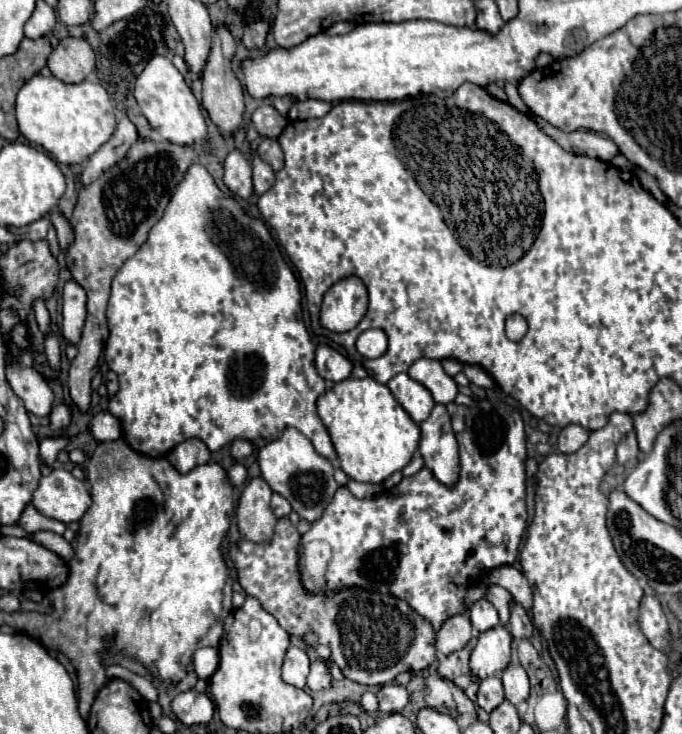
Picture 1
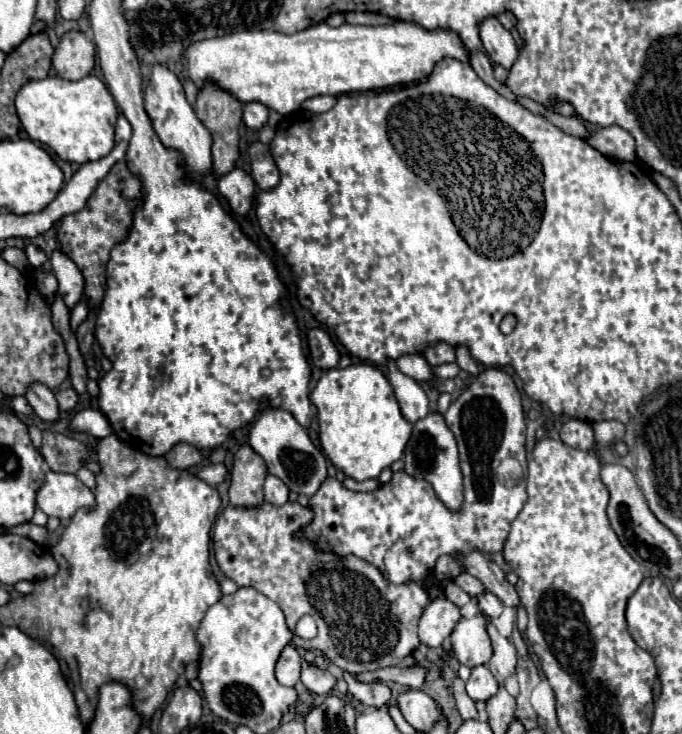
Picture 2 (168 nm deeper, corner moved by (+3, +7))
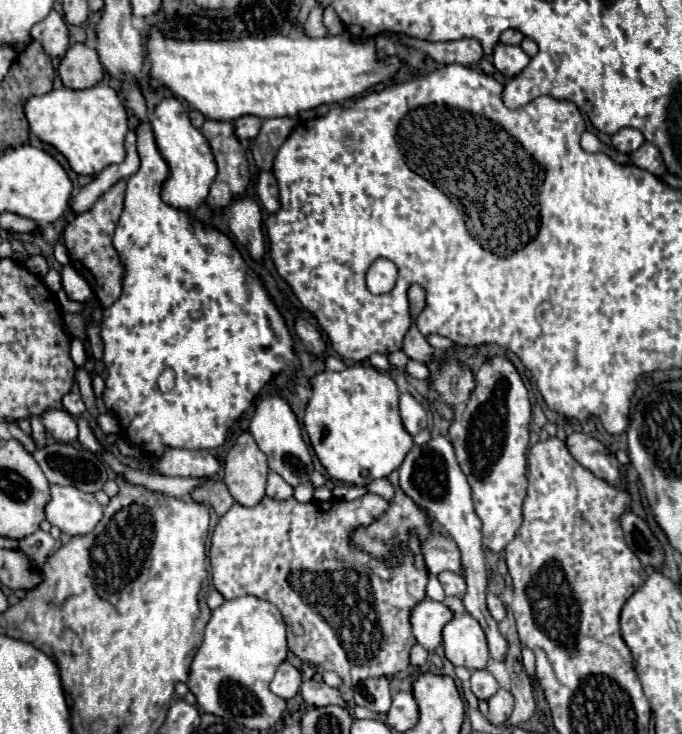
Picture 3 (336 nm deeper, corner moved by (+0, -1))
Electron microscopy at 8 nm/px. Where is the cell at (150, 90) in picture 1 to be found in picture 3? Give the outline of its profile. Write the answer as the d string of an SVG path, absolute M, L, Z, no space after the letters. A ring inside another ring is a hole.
M174 96L164 98L156 106L156 110L150 118L150 124L154 130L156 146L162 154L162 158L170 166L170 176L162 186L162 200L180 210L196 210L206 200L208 188L216 176L216 162L214 162L208 140L202 136L202 132L198 128L192 126L184 104Z

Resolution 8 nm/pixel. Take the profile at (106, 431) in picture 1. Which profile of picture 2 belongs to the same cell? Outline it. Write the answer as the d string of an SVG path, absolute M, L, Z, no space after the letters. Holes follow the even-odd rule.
M81 410L79 414L75 414L71 428L81 430L81 432L89 432L95 438L105 438L111 434L109 422L103 416L103 412L99 412L99 410Z

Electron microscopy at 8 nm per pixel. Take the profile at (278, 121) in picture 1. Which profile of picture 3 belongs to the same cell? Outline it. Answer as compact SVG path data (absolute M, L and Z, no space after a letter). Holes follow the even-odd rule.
M242 116L238 120L234 120L236 126L236 136L238 138L256 138L262 126L262 118L258 116Z

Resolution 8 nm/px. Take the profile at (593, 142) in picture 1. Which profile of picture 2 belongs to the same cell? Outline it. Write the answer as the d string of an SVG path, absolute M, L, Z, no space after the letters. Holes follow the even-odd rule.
M607 126L595 130L587 142L605 156L617 156L619 160L633 162L635 160L635 140L621 126Z

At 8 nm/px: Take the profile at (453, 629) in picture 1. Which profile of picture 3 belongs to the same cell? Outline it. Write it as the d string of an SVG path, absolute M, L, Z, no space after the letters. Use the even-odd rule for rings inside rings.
M430 598L422 600L410 616L412 632L416 636L416 642L426 648L428 652L434 652L442 644L442 628L454 618L450 608L442 602L434 602Z

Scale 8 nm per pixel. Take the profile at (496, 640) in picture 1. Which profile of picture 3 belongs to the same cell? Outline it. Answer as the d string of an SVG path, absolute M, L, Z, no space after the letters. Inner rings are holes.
M456 616L444 626L444 652L454 666L482 670L488 664L488 646L482 626L470 616Z

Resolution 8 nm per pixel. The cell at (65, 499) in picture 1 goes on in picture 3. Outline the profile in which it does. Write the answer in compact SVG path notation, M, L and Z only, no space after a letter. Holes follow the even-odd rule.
M50 486L46 520L70 536L88 534L102 518L102 506L92 494L70 486Z

